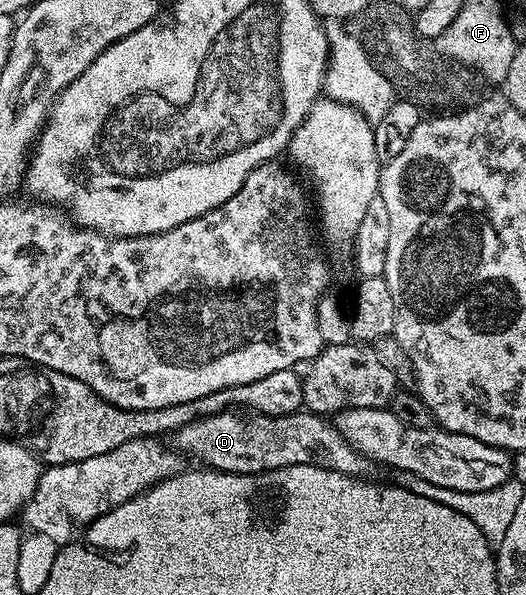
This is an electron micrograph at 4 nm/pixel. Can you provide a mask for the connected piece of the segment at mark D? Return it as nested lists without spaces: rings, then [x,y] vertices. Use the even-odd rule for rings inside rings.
[[[239,410],[218,412],[213,416],[203,416],[179,429],[174,433],[173,440],[176,449],[184,453],[191,452],[193,459],[203,463],[200,465],[217,472],[232,472],[242,476],[256,476],[269,470],[302,464],[328,468],[343,476],[356,478],[370,477],[373,469],[372,461],[349,446],[349,442],[341,438],[334,423],[306,410],[288,416],[244,414]]]

